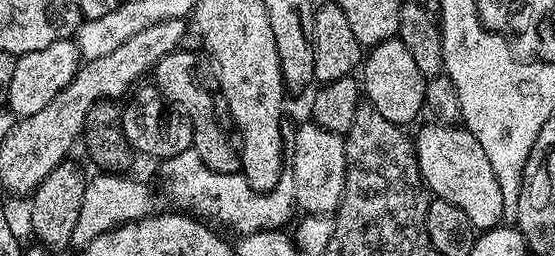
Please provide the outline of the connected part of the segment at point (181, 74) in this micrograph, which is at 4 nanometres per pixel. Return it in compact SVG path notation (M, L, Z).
M181 48L162 56L162 60L158 60L154 67L154 85L169 103L177 102L184 109L181 110L183 117L192 124L192 149L198 152L198 156L202 156L202 164L206 164L206 168L214 168L214 172L241 173L237 147L228 143L228 138L216 119L216 106L212 103L207 88L200 83L200 78L196 75L196 59L198 58L195 53Z

